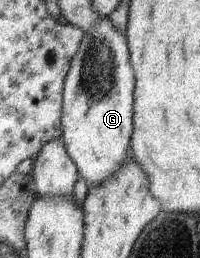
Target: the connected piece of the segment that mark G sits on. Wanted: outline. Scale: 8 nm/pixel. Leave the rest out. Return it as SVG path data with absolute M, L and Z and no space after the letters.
M108 18L94 23L96 27L84 33L84 39L78 47L70 63L70 71L63 87L63 109L61 117L62 137L66 151L80 177L88 187L96 187L106 183L116 171L122 171L128 159L132 159L130 141L134 131L134 99L132 93L135 87L133 70L130 65L128 45L123 33L118 33Z

